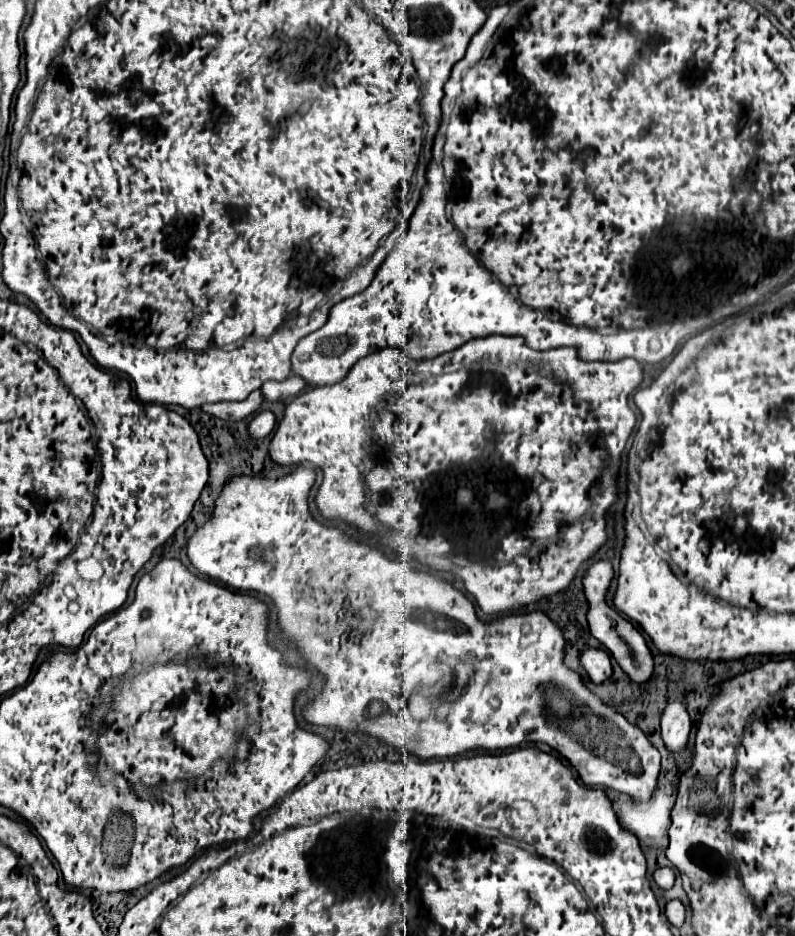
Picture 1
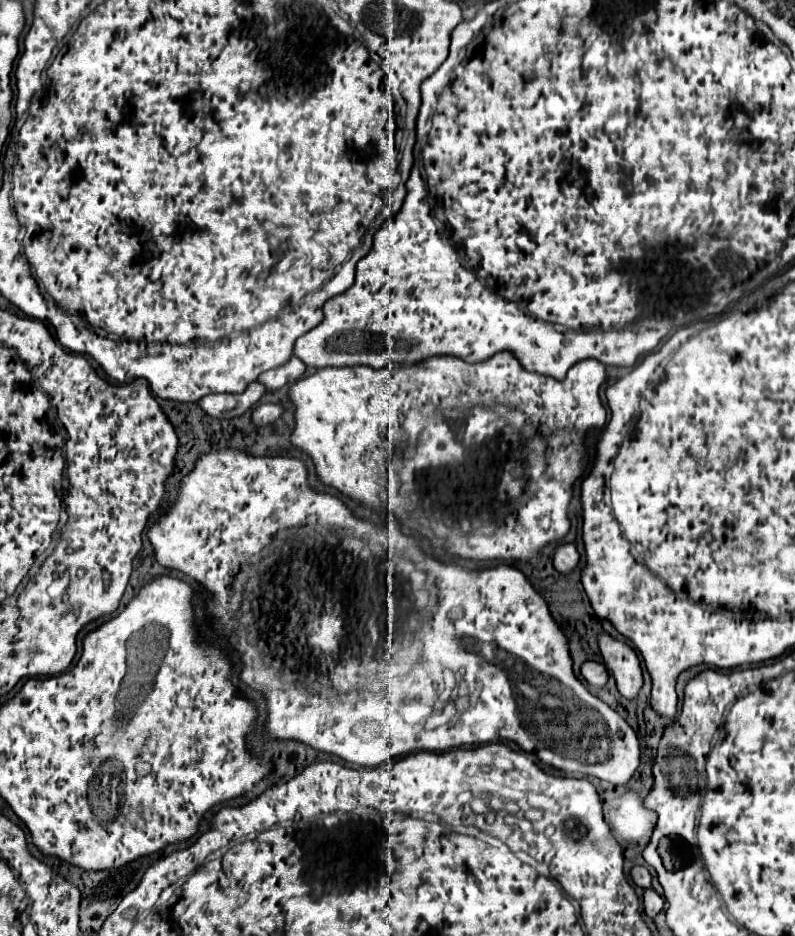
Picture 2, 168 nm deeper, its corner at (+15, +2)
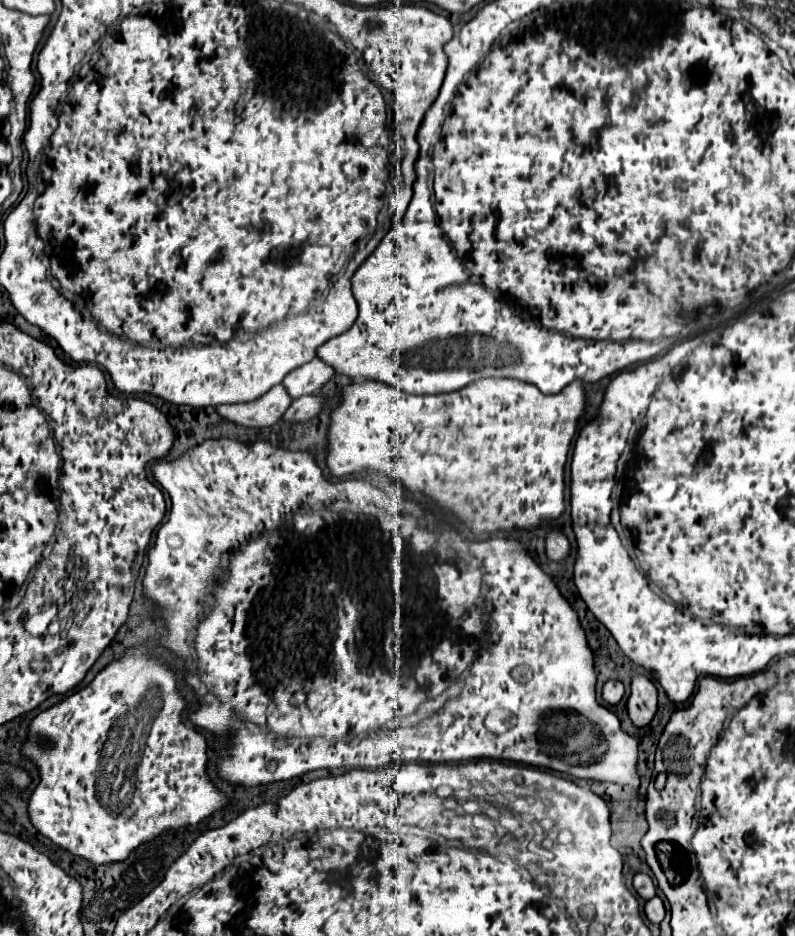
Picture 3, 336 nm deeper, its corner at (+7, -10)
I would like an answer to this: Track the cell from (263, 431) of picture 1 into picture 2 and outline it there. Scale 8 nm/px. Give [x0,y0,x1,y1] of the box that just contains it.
[252,403,282,427]

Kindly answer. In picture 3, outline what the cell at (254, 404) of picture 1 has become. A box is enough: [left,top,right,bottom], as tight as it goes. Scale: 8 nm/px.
[216,385,292,427]

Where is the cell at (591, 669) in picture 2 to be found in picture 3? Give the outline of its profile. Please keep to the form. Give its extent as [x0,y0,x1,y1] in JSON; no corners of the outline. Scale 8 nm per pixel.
[602,681,624,705]

